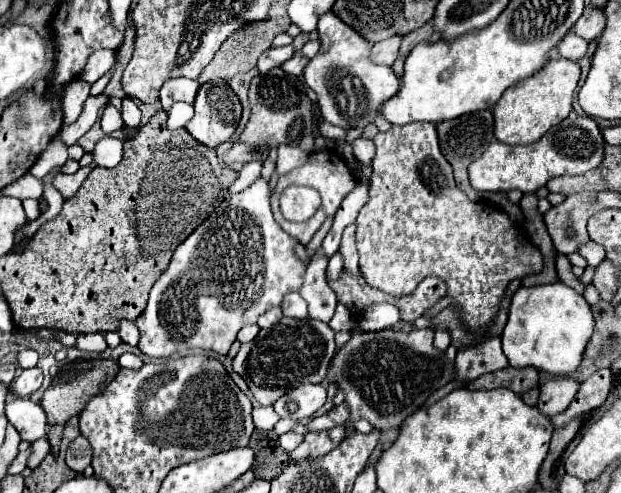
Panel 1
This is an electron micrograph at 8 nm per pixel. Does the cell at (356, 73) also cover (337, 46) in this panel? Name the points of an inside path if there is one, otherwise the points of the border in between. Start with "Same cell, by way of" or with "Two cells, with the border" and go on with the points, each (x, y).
Same cell, by way of (344, 59)

